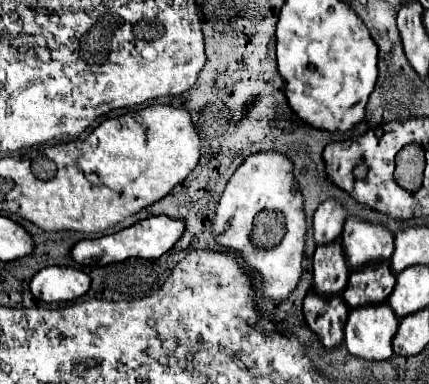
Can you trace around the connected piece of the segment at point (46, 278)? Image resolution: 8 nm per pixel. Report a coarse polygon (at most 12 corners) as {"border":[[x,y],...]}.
{"border":[[48,266],[30,280],[42,302],[70,302],[90,288],[90,276]]}

